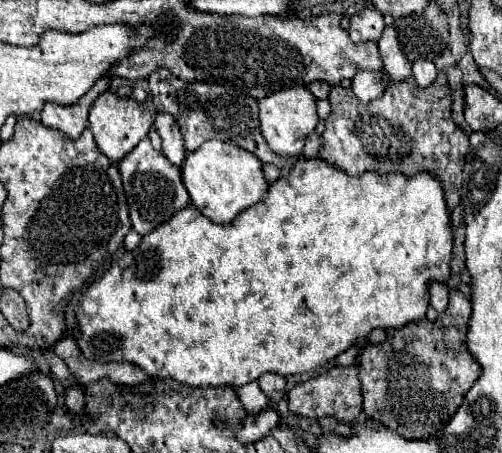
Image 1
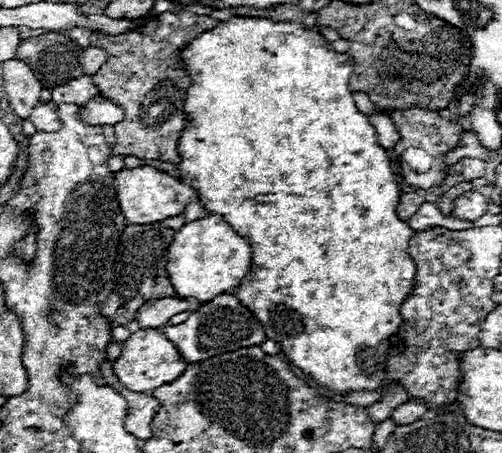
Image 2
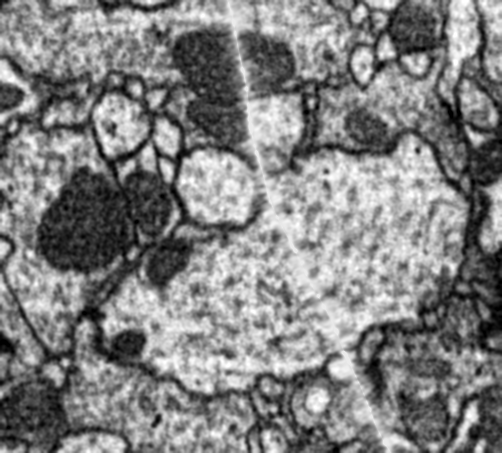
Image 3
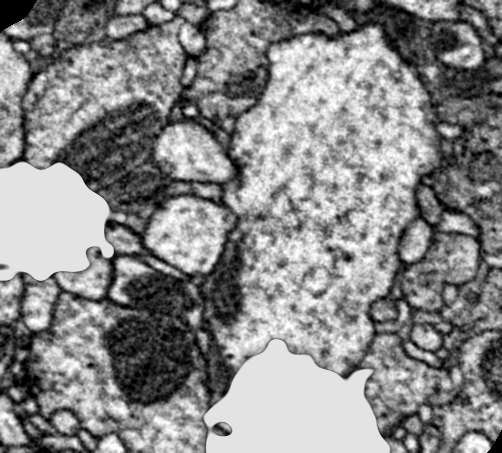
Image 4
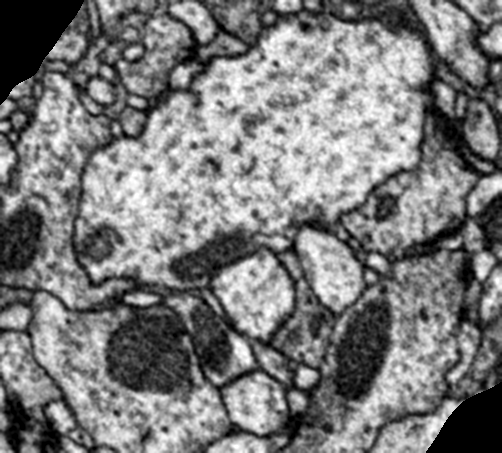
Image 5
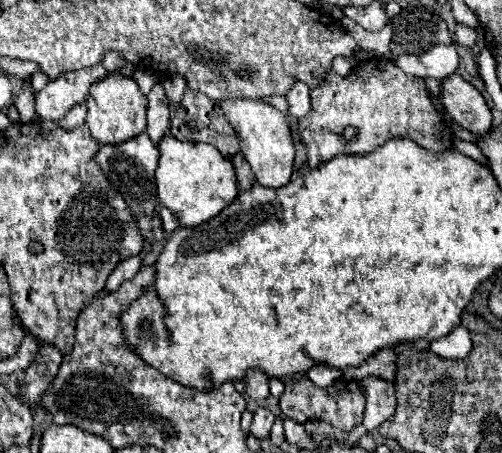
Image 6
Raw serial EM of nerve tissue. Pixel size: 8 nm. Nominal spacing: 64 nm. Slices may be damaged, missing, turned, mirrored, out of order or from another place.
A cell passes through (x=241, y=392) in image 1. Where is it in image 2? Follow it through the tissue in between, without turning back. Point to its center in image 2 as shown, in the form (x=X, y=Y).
(x=429, y=215)

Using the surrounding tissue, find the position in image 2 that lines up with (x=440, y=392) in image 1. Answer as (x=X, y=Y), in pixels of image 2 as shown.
(x=415, y=36)

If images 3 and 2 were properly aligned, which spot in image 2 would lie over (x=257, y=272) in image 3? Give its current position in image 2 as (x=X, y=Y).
(x=291, y=222)

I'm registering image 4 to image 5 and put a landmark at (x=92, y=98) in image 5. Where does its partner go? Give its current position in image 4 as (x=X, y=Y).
(x=415, y=347)

